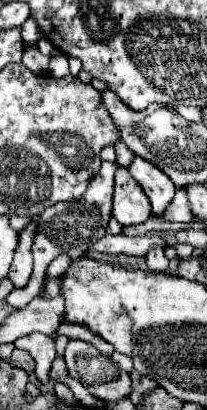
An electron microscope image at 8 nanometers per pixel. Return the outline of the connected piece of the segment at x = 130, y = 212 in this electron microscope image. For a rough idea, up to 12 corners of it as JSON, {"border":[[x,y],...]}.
{"border":[[128,169],[116,171],[114,211],[120,225],[144,223],[152,207]]}

